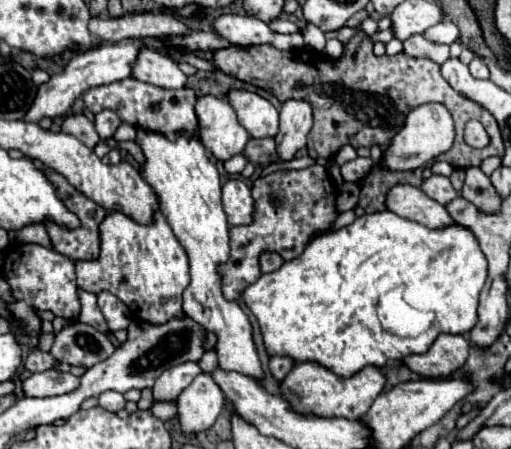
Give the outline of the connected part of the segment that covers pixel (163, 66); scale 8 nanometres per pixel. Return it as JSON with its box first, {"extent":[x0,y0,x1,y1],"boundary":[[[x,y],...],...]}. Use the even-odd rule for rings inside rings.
{"extent":[133,49,187,89],"boundary":[[[143,49],[139,53],[133,77],[163,89],[181,89],[187,85],[187,75],[177,67],[177,63],[153,49]]]}

